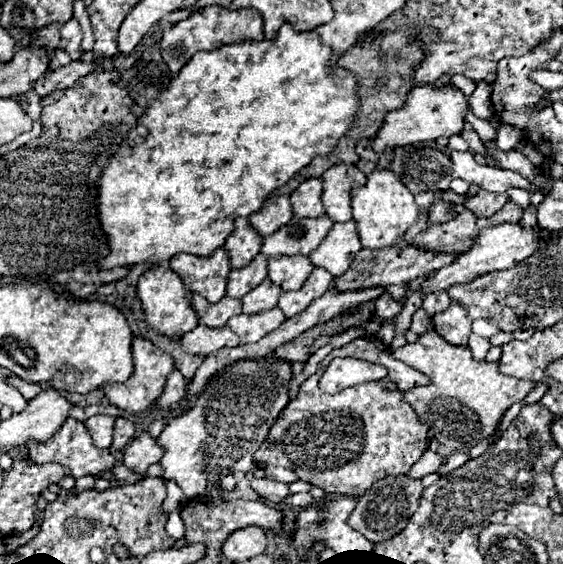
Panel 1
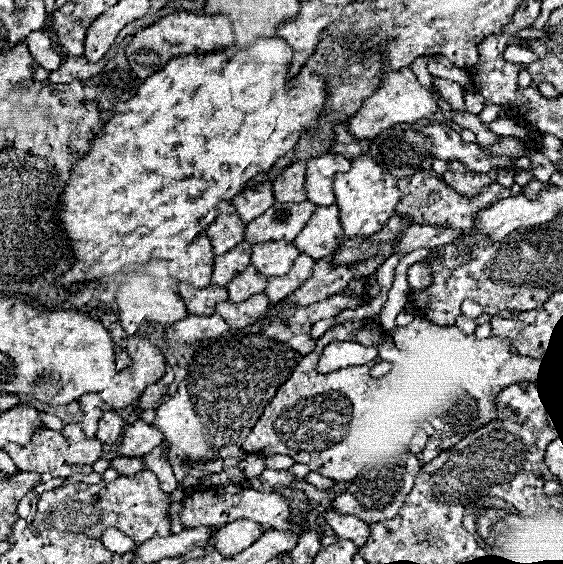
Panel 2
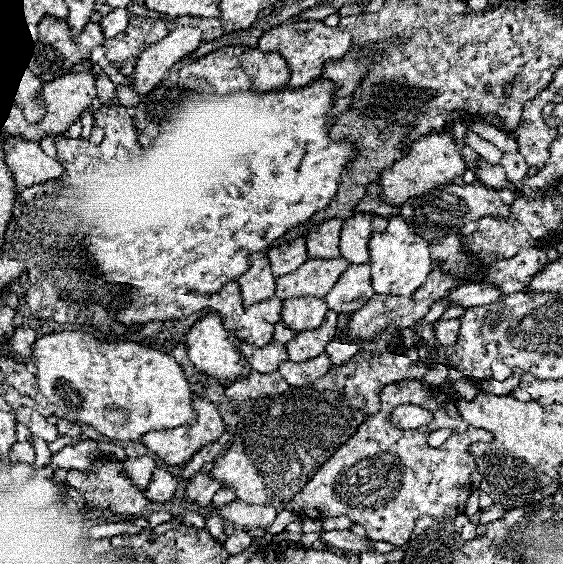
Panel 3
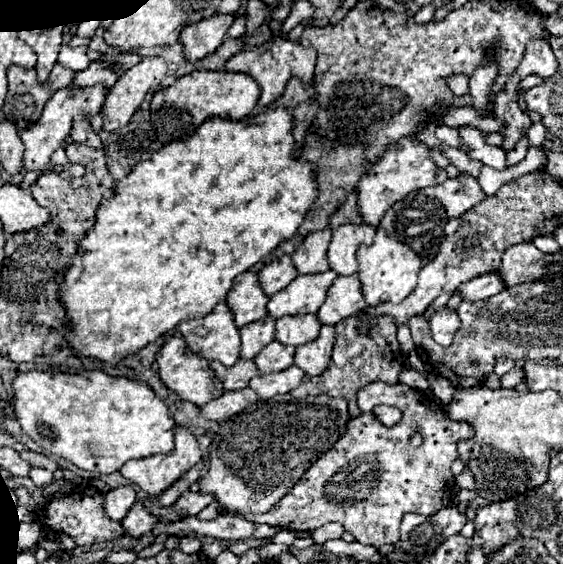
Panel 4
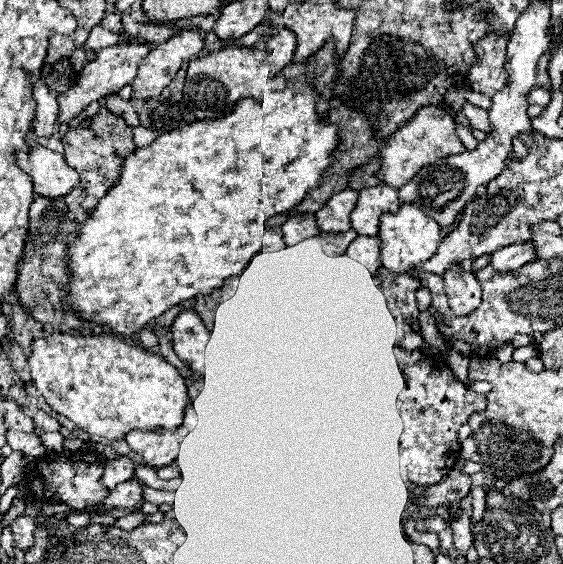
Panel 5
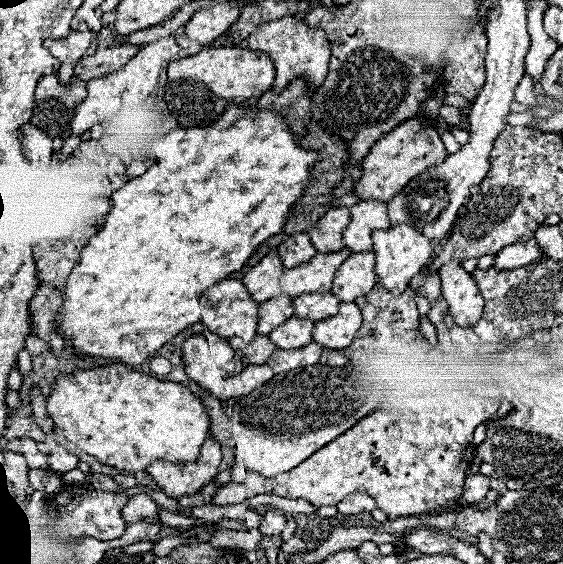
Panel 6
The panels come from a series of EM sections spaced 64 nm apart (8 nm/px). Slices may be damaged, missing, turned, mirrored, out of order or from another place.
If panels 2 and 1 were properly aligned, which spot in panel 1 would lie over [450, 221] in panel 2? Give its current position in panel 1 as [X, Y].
[464, 241]

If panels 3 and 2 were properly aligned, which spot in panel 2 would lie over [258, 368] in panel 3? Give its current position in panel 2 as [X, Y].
[198, 312]

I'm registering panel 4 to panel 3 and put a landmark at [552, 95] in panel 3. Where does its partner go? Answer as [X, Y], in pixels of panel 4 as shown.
[525, 85]

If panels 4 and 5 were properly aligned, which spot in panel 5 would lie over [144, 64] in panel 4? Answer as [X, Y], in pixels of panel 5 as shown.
[184, 33]

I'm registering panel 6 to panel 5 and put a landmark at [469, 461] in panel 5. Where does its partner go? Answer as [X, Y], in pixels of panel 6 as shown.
[485, 465]

